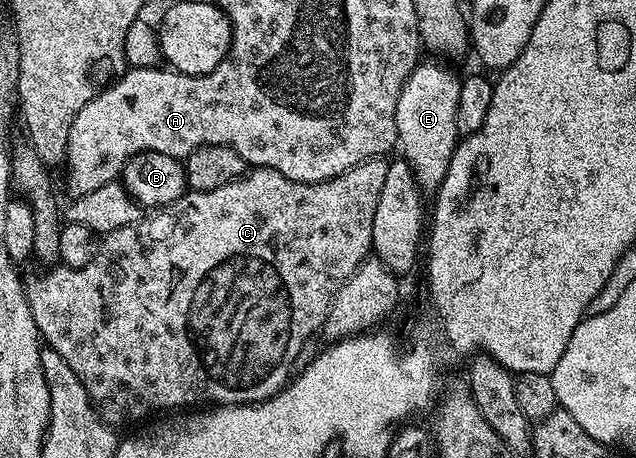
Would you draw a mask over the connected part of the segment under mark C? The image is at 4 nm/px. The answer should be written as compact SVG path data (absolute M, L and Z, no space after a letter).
M384 159L364 160L359 166L347 170L330 180L308 184L283 178L270 168L253 168L240 180L227 182L215 190L195 192L187 190L175 202L156 209L153 216L131 226L123 226L114 232L104 233L95 258L82 268L53 266L41 270L38 276L24 281L27 302L35 318L35 326L42 341L59 353L67 366L75 370L75 378L83 384L91 398L93 408L110 426L129 424L141 420L160 408L185 410L190 406L224 406L227 404L260 404L280 392L291 379L293 363L301 347L313 331L324 325L335 294L357 272L357 268L370 255L371 222L375 222L375 206L379 206L379 194L387 179L387 163Z

